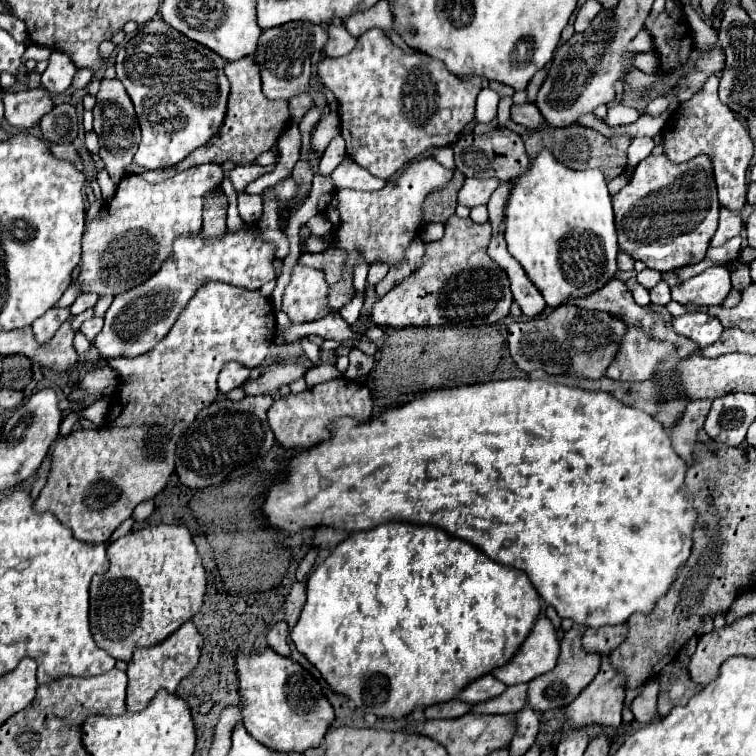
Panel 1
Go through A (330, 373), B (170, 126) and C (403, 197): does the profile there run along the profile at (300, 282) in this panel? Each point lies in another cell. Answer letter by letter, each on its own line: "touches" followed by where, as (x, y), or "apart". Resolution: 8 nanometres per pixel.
A: apart
B: apart
C: touches (325, 299)

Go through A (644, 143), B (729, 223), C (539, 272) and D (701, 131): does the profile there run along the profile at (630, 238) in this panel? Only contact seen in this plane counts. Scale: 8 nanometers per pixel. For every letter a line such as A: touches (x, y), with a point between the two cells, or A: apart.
A: touches (642, 160)
B: touches (716, 227)
C: touches (614, 223)
D: touches (712, 169)

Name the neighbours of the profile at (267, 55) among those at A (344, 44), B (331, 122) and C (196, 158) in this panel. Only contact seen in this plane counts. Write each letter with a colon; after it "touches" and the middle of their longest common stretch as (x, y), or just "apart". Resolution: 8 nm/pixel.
A: touches (327, 40)
B: apart
C: touches (261, 83)

